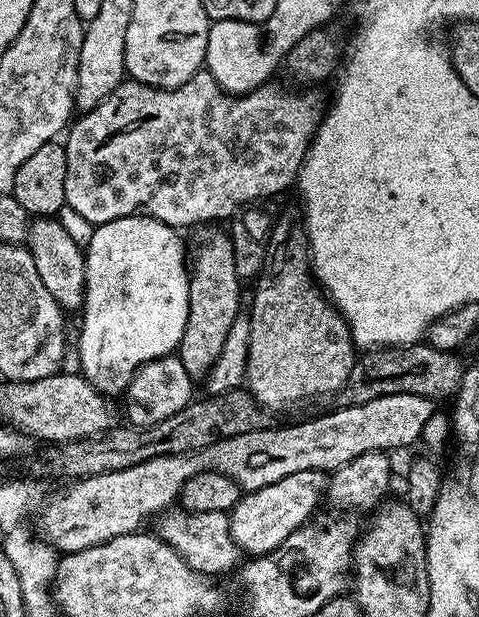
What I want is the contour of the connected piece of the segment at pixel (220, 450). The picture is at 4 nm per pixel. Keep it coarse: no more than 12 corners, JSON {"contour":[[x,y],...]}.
{"contour":[[436,399],[369,404],[72,481],[37,511],[60,555],[144,529],[201,472],[260,490],[423,437]]}

